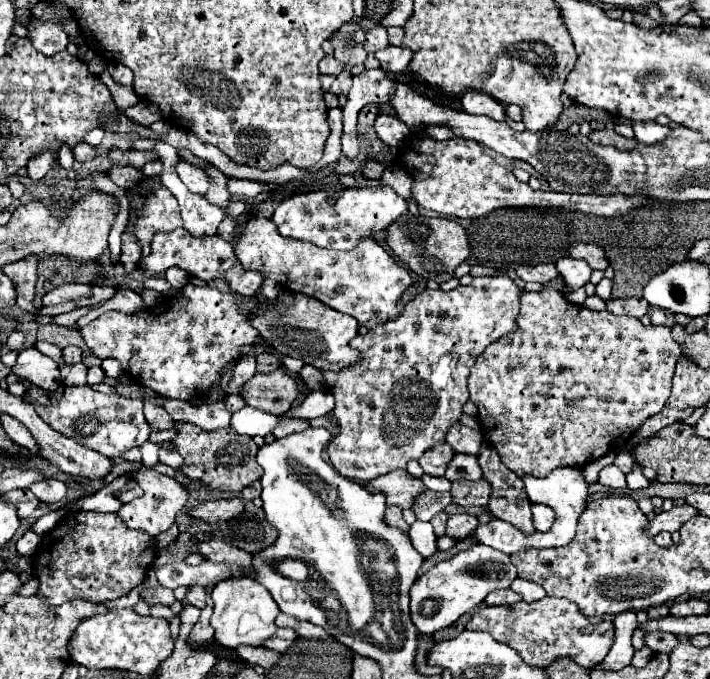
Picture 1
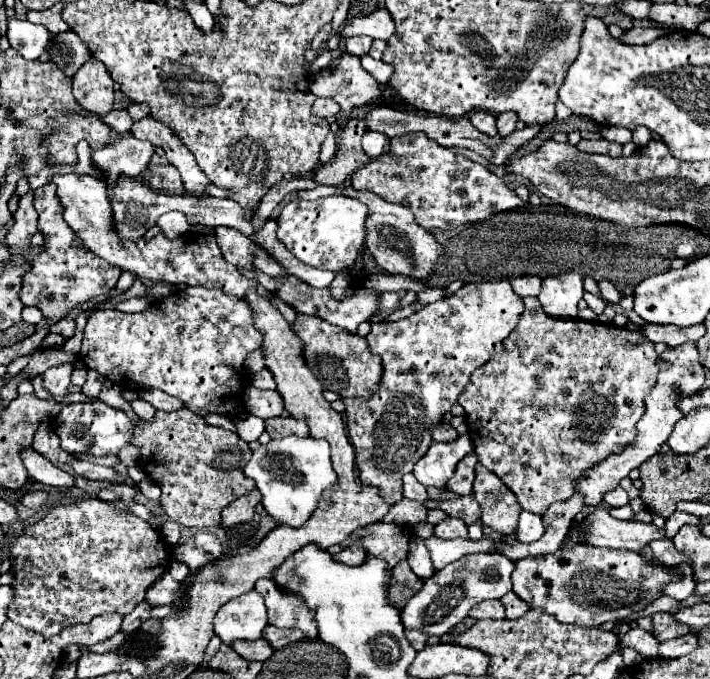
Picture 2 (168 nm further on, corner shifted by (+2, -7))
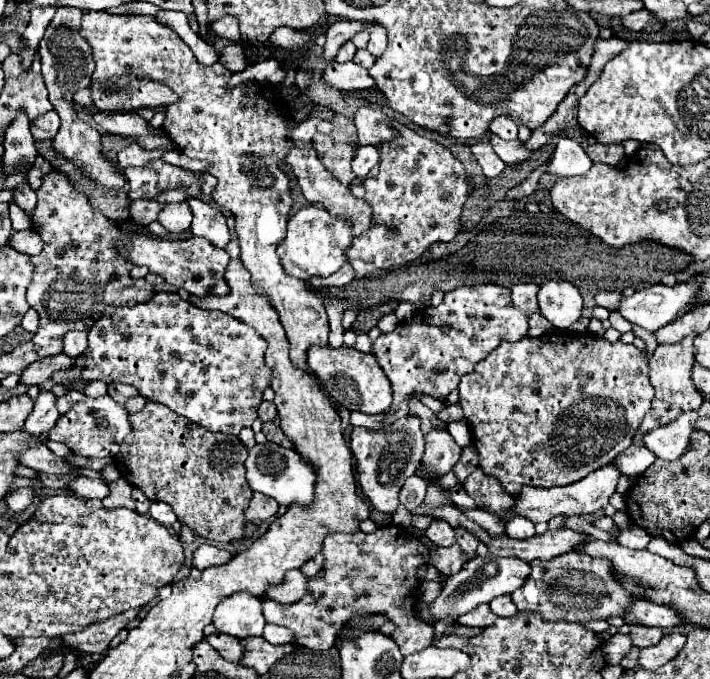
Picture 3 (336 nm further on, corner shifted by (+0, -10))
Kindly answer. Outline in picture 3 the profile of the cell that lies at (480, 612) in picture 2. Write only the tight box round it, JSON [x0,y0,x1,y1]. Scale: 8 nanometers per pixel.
[459,606,497,628]

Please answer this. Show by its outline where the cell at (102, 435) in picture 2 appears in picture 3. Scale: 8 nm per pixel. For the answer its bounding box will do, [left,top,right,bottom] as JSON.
[49,396,129,458]

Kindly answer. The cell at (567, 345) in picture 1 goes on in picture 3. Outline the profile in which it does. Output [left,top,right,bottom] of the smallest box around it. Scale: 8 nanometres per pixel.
[459,330,653,496]

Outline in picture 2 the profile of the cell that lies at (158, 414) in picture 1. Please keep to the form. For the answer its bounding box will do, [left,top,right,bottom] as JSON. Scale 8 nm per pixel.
[131,399,155,419]

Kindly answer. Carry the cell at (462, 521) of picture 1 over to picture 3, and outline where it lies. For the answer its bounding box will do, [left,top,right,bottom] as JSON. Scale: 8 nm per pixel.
[425,520,455,546]

